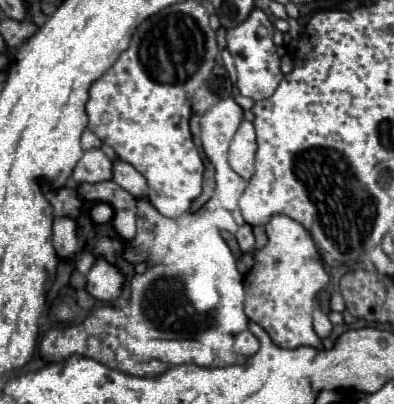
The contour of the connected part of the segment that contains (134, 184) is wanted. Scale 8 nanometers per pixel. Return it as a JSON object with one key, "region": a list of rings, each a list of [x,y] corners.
{"region":[[[117,159],[113,163],[113,181],[123,187],[127,193],[131,193],[135,199],[145,199],[147,197],[147,181],[145,177],[131,167],[129,163]]]}

